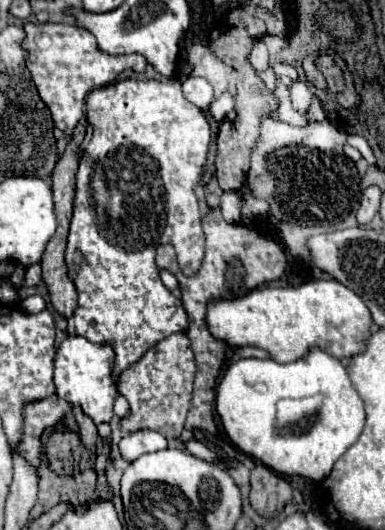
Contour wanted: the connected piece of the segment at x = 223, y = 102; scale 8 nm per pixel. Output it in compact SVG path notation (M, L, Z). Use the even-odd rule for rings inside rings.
M224 92L220 98L216 98L212 102L210 114L212 114L212 118L216 122L220 122L220 120L224 120L228 116L228 112L232 112L232 108L234 108L234 100L232 100L232 96L228 92Z

